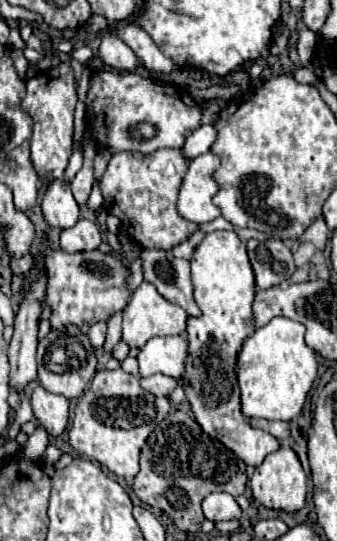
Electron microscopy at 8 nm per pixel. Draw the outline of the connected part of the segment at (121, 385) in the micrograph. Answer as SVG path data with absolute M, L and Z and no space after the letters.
M122 368L118 370L102 370L96 372L90 388L78 400L74 410L72 428L68 432L68 442L74 452L88 460L100 462L108 472L118 478L130 482L138 474L138 454L144 446L148 434L162 422L170 412L168 398L162 398L162 406L158 406L158 398L140 388L136 376L126 374Z

